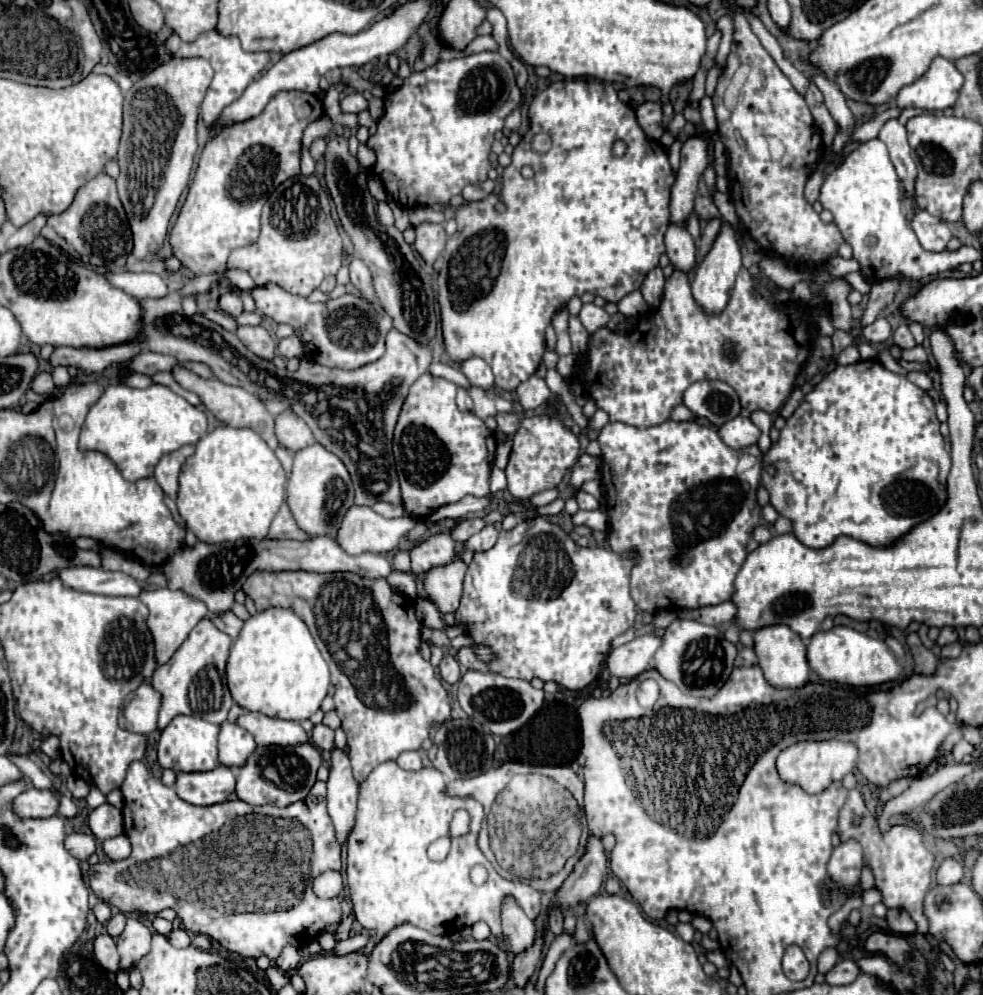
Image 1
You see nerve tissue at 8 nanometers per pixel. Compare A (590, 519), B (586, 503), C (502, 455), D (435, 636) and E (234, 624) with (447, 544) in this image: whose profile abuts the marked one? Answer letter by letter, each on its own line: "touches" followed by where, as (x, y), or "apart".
A: apart
B: apart
C: apart
D: apart
E: apart

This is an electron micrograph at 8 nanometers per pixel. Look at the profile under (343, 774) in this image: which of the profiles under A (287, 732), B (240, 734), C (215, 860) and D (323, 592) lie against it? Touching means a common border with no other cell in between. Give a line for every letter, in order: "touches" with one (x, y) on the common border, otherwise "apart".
A: apart
B: apart
C: touches (329, 815)
D: touches (351, 767)

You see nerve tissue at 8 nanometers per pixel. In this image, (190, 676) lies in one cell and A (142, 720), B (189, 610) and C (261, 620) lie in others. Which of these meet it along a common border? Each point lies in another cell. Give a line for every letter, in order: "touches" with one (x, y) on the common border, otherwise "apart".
A: touches (161, 701)
B: touches (183, 641)
C: touches (226, 675)

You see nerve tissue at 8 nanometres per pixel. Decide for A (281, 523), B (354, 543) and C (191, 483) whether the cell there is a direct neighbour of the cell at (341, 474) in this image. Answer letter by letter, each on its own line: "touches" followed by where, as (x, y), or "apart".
A: touches (297, 522)
B: touches (341, 520)
C: touches (285, 490)

